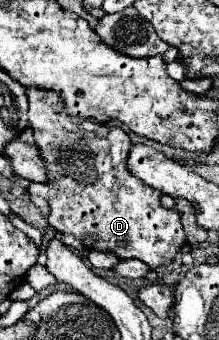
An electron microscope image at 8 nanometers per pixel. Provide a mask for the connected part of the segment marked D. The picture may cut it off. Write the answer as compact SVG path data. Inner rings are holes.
M26 89L28 93L28 123L34 131L36 145L42 153L44 165L48 169L48 183L30 183L28 193L40 195L50 205L50 225L60 233L70 233L86 245L86 249L106 251L118 259L140 259L150 271L156 271L174 261L176 253L186 245L186 237L180 225L180 217L174 209L164 209L160 205L160 193L150 189L138 177L126 171L126 159L130 151L128 135L114 125L96 123L90 119L78 119L66 113L60 93L44 89Z

